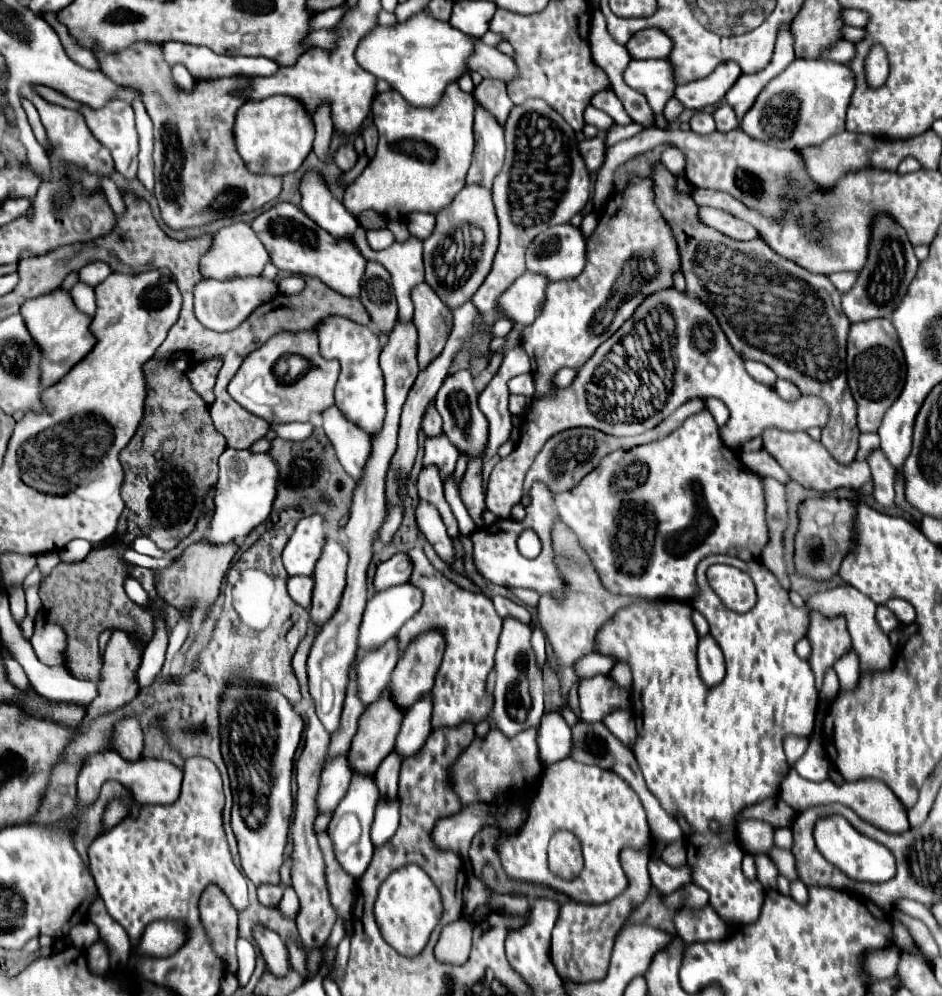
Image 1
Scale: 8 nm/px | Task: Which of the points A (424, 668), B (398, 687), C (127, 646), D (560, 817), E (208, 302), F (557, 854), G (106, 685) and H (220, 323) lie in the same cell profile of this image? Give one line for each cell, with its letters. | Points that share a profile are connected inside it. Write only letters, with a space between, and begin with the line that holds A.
A B
C G
D
E H
F

